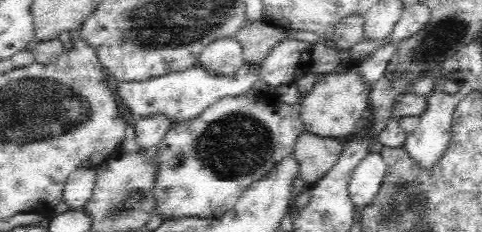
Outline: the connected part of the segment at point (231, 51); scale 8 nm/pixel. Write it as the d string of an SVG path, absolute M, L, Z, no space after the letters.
M234 39L209 44L198 57L197 66L213 77L228 78L243 67L242 51Z

